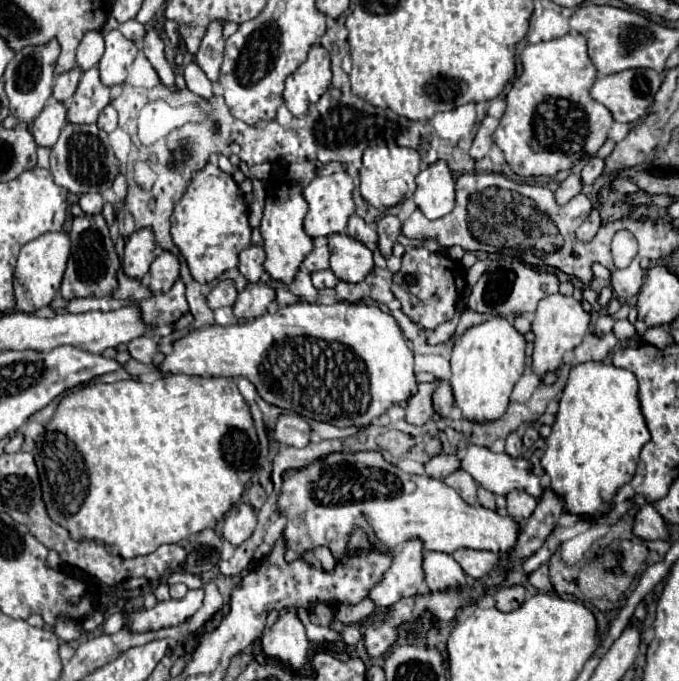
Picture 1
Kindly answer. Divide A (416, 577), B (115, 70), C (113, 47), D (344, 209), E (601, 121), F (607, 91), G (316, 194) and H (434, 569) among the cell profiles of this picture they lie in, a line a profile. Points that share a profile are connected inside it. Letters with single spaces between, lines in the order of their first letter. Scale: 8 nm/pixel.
A
B C
D G
E
F
H

